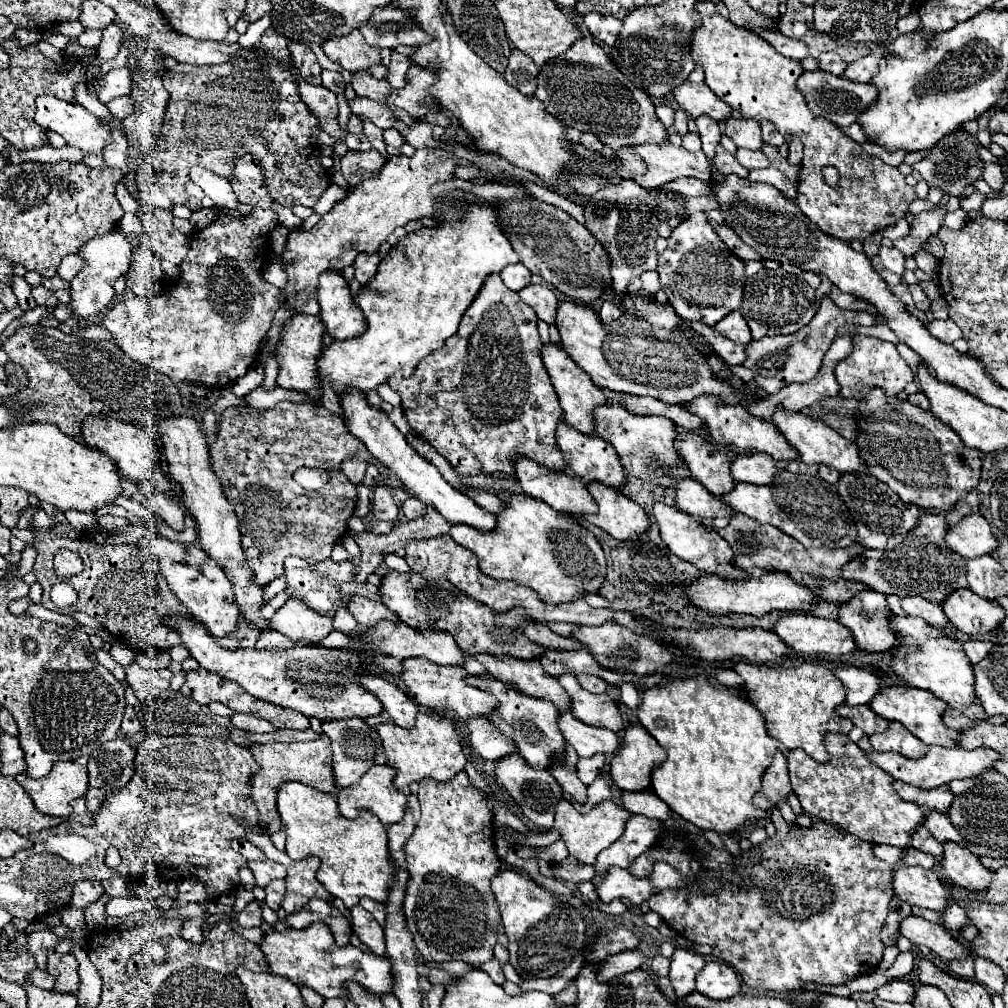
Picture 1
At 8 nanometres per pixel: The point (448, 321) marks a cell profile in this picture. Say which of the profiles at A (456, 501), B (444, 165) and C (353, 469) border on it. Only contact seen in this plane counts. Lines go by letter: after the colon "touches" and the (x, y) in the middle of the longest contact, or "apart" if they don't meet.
A: touches (353, 392)
B: touches (440, 209)
C: apart

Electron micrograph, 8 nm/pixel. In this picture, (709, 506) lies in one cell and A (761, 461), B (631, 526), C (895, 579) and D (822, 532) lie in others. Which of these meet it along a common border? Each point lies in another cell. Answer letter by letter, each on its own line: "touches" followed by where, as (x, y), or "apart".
A: apart
B: apart
C: apart
D: touches (727, 504)

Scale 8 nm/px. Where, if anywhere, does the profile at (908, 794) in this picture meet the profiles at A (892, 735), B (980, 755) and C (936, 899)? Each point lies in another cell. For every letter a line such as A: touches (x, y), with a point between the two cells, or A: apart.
A: apart
B: touches (918, 786)
C: apart

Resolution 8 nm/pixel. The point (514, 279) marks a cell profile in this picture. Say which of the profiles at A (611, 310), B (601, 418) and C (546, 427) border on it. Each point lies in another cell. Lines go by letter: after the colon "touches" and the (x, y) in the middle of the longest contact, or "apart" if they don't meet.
A: apart
B: apart
C: touches (505, 284)

